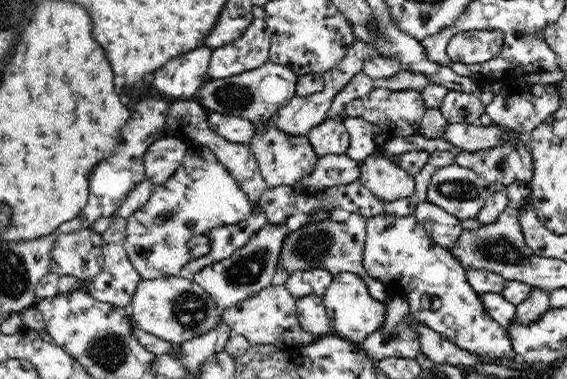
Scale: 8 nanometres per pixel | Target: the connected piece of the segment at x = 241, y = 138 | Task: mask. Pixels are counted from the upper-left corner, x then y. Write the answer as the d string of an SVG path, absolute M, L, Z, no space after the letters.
M209 111L208 117L210 128L222 136L222 138L232 143L250 144L250 140L252 140L255 132L254 122L213 111Z

